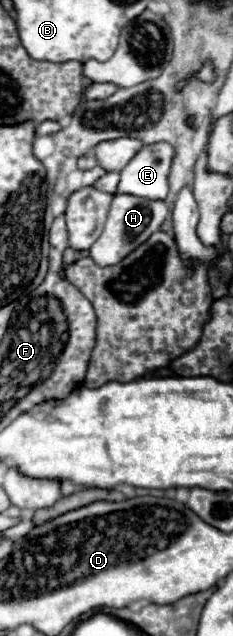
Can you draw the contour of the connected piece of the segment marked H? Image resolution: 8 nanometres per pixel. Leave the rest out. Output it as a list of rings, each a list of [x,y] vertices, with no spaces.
[[[115,194],[105,228],[103,228],[101,236],[97,238],[97,242],[91,246],[89,256],[99,266],[111,266],[115,262],[121,262],[131,250],[135,250],[153,232],[157,232],[161,228],[167,214],[169,214],[169,206],[163,200],[149,200],[149,198],[139,198],[139,196],[131,196],[131,194]]]

